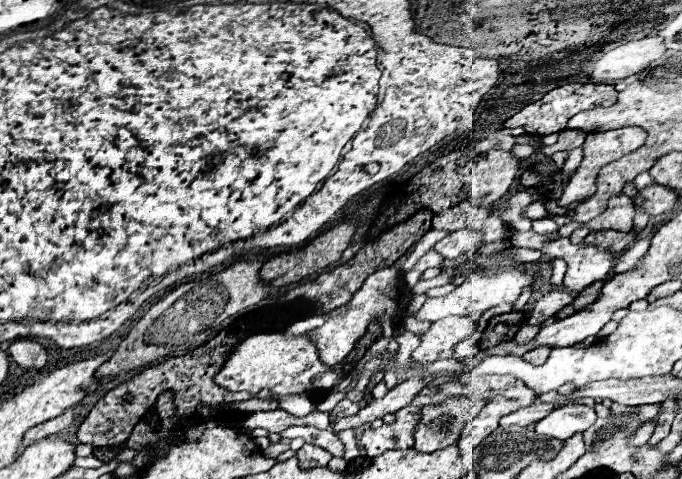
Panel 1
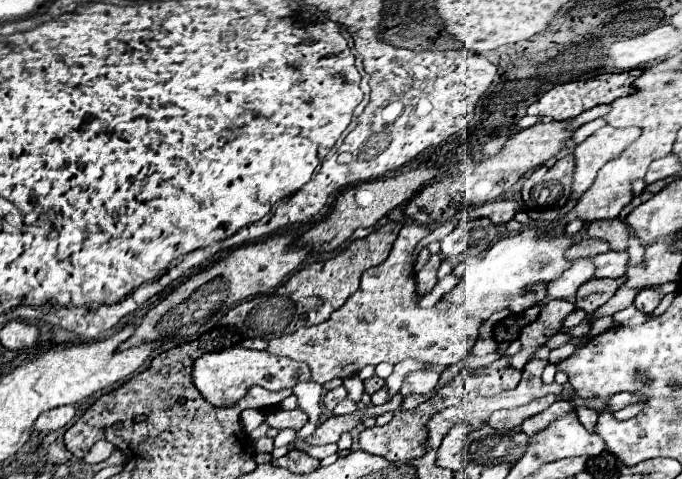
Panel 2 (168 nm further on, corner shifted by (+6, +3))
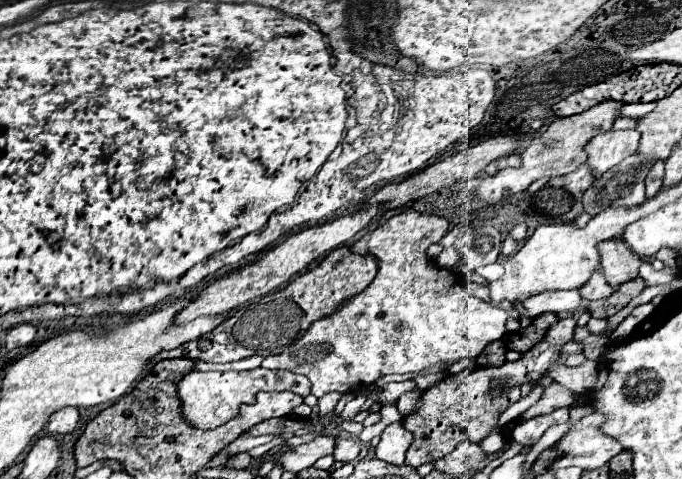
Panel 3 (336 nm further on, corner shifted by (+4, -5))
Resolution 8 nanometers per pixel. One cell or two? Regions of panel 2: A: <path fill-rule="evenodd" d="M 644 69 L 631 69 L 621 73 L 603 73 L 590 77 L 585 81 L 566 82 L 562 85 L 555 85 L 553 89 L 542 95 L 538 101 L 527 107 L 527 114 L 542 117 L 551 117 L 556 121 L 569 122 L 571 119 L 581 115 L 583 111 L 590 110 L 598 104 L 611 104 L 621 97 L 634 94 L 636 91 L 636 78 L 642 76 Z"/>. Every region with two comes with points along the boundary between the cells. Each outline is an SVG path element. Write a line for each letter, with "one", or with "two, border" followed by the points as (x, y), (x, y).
A: one

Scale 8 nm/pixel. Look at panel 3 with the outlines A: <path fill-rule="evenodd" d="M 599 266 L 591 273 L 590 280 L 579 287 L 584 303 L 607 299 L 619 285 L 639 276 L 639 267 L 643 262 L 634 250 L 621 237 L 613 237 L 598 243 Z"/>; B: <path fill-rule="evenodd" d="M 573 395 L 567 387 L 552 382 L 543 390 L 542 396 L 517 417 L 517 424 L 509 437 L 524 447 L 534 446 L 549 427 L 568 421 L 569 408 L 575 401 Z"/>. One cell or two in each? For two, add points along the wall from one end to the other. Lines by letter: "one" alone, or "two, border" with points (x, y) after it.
A: two, border (598, 266), (605, 279), (615, 289)
B: two, border (568, 408), (555, 408), (549, 413), (534, 416), (517, 424)

